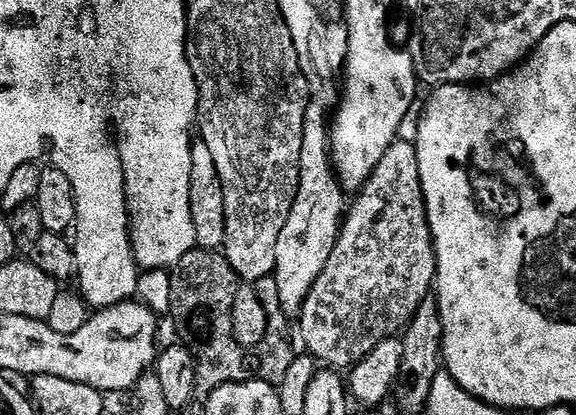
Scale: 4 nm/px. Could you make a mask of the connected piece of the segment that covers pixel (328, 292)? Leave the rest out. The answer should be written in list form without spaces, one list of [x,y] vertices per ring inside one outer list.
[[[397,139],[397,141],[389,147],[386,155],[382,155],[382,159],[378,165],[374,167],[370,179],[355,194],[356,202],[354,202],[353,205],[351,202],[350,208],[343,218],[340,227],[340,237],[336,240],[334,251],[330,251],[330,259],[326,259],[326,267],[322,267],[322,275],[318,275],[314,287],[310,287],[310,295],[306,295],[304,305],[298,314],[298,320],[300,320],[298,337],[299,340],[300,337],[304,340],[304,345],[308,348],[305,350],[307,350],[311,356],[315,357],[317,362],[323,363],[325,366],[337,371],[351,370],[352,366],[357,365],[365,355],[370,351],[374,351],[374,347],[378,347],[378,343],[395,338],[401,331],[407,330],[408,324],[412,321],[412,317],[418,311],[418,307],[424,301],[429,300],[430,294],[434,289],[434,282],[436,280],[436,246],[432,244],[432,232],[428,226],[428,212],[424,206],[424,192],[422,191],[422,183],[420,182],[418,155],[416,154],[415,144],[413,144],[411,140],[404,140],[405,139]]]

